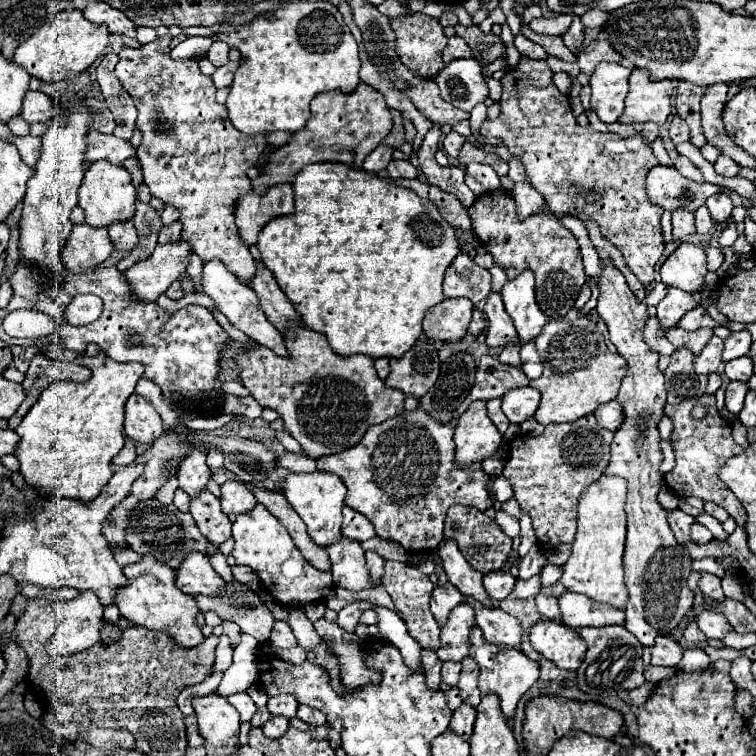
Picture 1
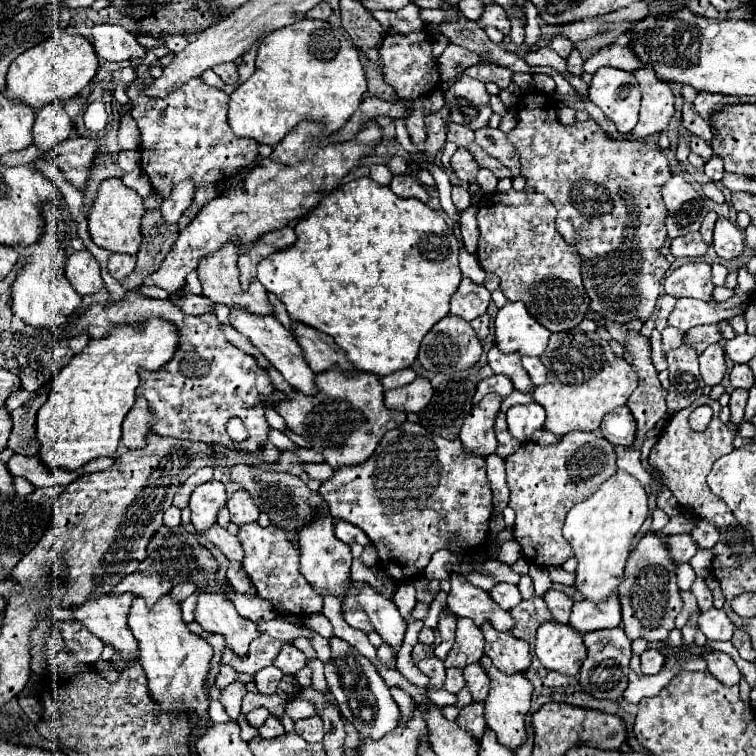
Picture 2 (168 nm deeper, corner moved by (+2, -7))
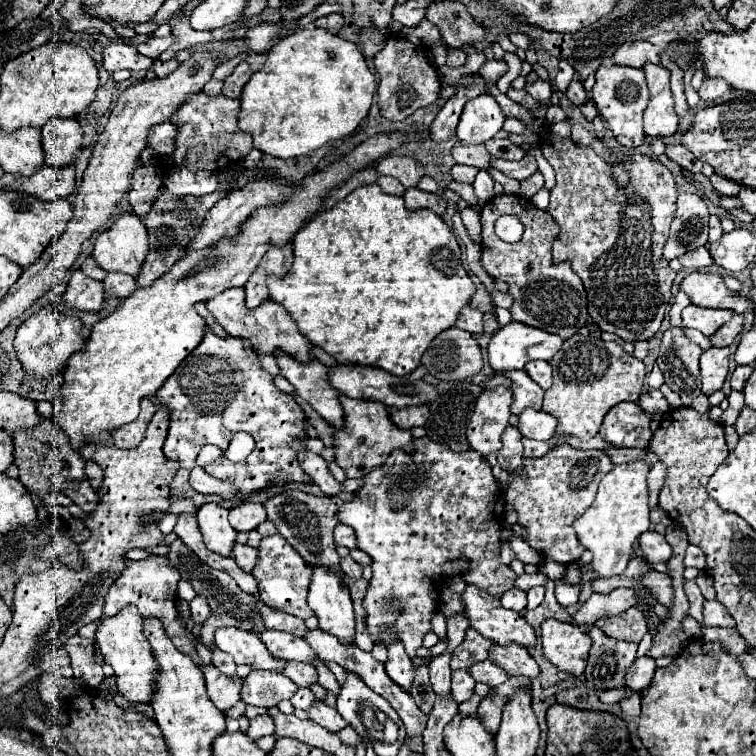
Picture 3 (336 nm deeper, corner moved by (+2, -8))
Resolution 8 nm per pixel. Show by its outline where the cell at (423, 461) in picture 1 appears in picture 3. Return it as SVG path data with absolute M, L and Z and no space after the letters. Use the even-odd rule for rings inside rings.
M429 437L415 439L413 445L415 449L411 453L393 449L385 465L371 469L363 477L363 485L353 491L353 497L349 501L343 501L337 511L339 523L355 529L357 547L369 553L373 559L373 577L363 599L371 637L375 643L379 643L379 627L395 627L409 657L415 657L415 651L421 647L425 633L431 631L431 613L435 613L439 605L439 581L443 585L441 565L447 559L467 557L471 561L471 567L465 573L465 583L477 585L493 597L501 597L505 591L509 591L517 577L509 565L501 565L499 561L503 491L499 485L495 485L491 465L485 461L485 457L471 449L455 453L443 443L431 441Z

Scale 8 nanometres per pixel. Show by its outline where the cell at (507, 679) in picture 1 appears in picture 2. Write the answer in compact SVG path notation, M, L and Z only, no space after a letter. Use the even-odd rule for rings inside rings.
M487 656L481 658L483 668L489 674L491 680L491 690L485 700L485 718L487 726L497 734L497 740L507 746L509 750L517 750L527 742L527 728L525 728L525 714L531 708L531 694L533 694L533 684L525 678L525 674L503 674L499 672Z

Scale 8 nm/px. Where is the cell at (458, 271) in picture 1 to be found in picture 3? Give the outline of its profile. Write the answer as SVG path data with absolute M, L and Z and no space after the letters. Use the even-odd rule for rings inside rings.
M467 303L467 305L463 305L463 309L461 309L459 317L457 317L455 327L465 329L465 331L469 331L469 333L479 335L479 333L483 331L481 319L483 319L483 311L481 311L481 309L477 309L477 307L473 307L471 303Z

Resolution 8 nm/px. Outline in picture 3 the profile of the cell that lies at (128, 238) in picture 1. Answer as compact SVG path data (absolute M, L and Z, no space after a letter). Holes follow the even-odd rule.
M119 271L107 273L107 277L103 279L103 285L105 285L105 297L127 297L137 289L135 279Z

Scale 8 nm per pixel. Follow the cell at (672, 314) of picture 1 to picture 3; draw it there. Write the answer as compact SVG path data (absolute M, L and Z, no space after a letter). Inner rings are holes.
M687 305L681 313L683 327L699 329L703 335L713 335L723 323L733 317L731 309L701 309L695 305Z

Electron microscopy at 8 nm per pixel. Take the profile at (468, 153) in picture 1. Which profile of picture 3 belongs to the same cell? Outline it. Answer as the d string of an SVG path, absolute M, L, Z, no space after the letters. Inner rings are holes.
M531 153L525 155L521 161L493 159L491 165L493 165L497 171L501 171L501 173L505 173L507 177L517 179L517 181L523 181L523 179L527 179L529 175L533 175L533 173L537 171L537 163L535 163L535 157L533 157Z

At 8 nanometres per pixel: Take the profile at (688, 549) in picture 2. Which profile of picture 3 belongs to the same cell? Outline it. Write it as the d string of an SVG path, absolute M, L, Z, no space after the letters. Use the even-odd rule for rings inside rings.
M645 531L639 537L639 547L641 547L641 555L651 559L651 565L667 563L673 557L673 549L667 543L665 535L661 535L657 531Z

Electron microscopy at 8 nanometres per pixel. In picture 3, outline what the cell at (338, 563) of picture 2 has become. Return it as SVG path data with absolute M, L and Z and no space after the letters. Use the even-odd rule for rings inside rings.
M311 567L311 585L307 603L313 609L315 617L319 619L319 627L343 643L351 643L355 635L355 615L353 615L353 601L349 595L349 587L343 583L345 573L343 571L331 571L331 567Z

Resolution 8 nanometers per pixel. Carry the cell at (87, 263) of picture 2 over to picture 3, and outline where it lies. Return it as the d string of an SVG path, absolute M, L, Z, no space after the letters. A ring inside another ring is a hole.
M75 269L71 273L71 279L67 283L65 291L65 303L77 311L99 311L103 305L103 283L91 279L81 269Z

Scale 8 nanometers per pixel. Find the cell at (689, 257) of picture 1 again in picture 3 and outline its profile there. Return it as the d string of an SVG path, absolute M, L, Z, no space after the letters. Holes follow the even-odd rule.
M689 273L679 289L689 295L693 305L699 307L717 307L717 309L733 309L736 314L743 315L751 301L739 293L733 293L725 287L721 275L715 273Z

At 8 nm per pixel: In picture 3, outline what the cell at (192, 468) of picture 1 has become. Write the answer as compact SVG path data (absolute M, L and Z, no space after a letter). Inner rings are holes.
M205 503L197 509L197 525L203 535L205 547L219 555L229 555L235 543L235 529L227 521L227 509L219 503Z

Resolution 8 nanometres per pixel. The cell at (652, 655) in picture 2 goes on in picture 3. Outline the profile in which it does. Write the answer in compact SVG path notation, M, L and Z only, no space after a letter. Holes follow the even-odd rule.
M639 657L631 665L631 669L627 671L625 685L633 691L643 691L645 687L649 687L653 673L655 673L655 659L653 657Z

